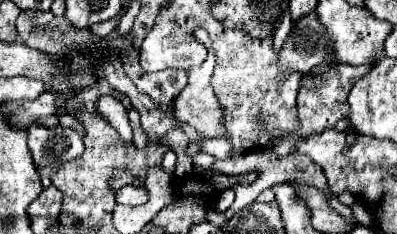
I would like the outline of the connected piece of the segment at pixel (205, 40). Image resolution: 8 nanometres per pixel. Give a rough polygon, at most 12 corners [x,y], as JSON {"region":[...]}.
{"region":[[194,39],[208,49],[206,63],[190,67],[188,83],[172,103],[178,121],[208,137],[224,137],[222,109],[212,93],[212,41]]}

